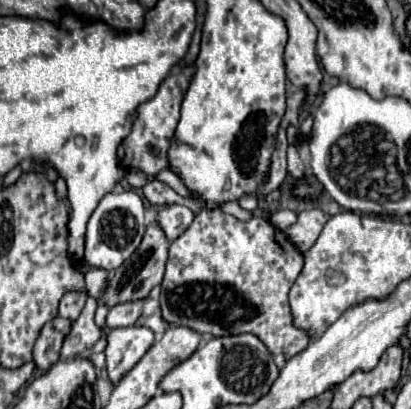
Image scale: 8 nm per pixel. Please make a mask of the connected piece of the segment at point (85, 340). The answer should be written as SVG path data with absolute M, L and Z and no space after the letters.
M88 296L82 314L72 322L72 328L66 340L62 342L62 350L60 350L62 360L74 356L88 356L92 352L92 346L102 336L102 330L94 322L94 312L96 312L96 300Z

